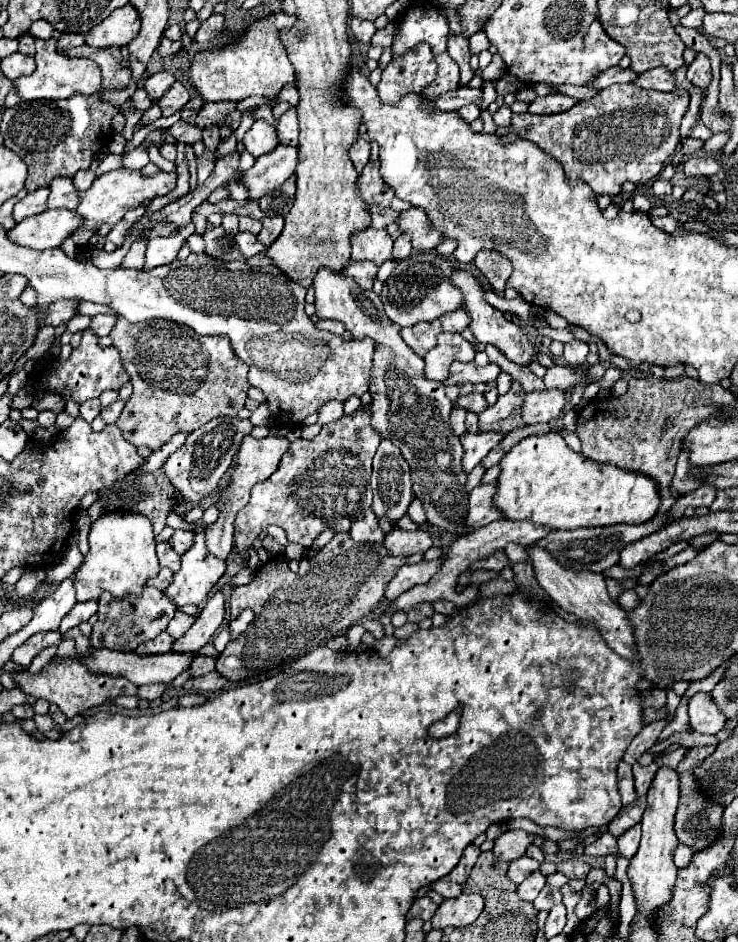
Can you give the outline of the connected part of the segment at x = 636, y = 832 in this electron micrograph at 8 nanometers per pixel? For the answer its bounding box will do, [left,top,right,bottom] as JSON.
[619,823,642,859]

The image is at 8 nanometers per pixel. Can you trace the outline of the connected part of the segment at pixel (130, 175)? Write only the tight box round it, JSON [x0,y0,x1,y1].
[73,169,177,245]

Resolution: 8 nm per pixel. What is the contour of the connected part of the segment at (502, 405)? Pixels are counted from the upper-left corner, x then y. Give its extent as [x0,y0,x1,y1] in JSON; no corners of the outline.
[479,381,526,433]

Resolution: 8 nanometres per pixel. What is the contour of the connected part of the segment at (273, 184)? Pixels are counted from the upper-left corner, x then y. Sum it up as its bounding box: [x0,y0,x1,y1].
[243,145,299,199]

